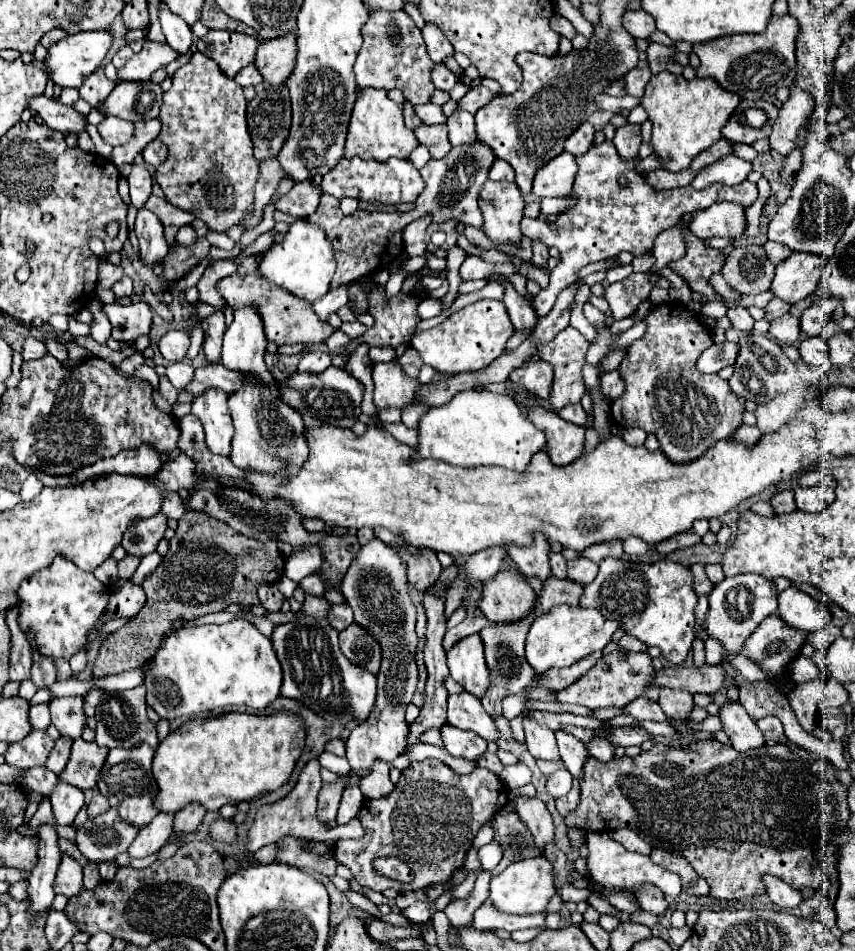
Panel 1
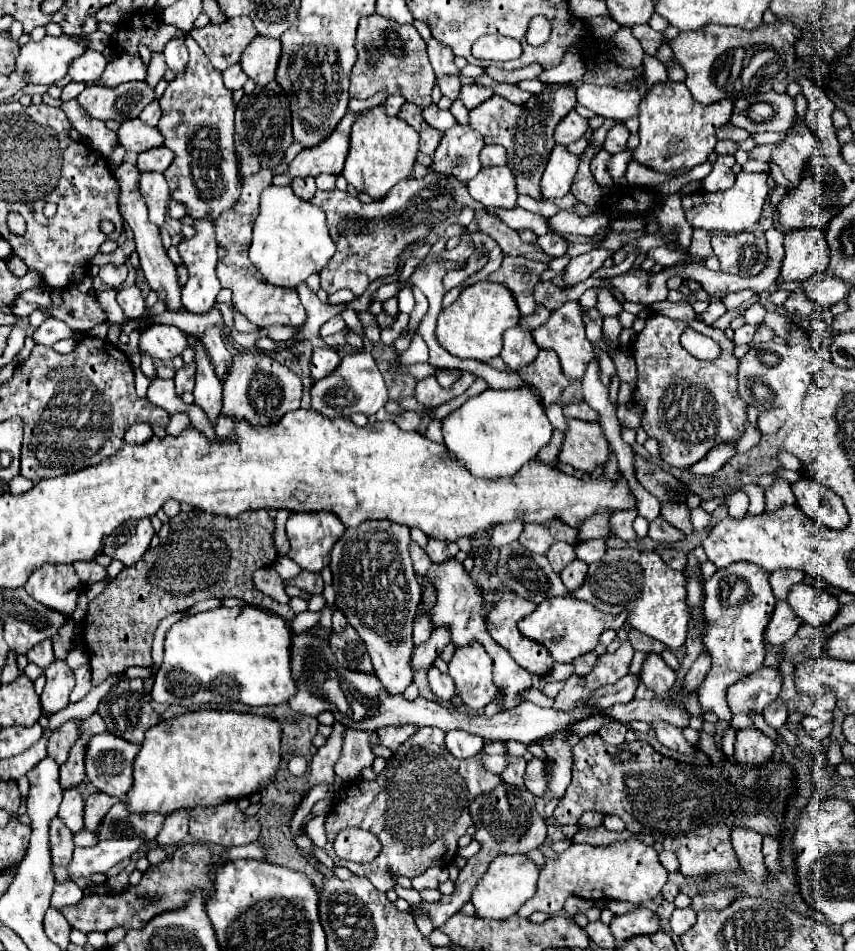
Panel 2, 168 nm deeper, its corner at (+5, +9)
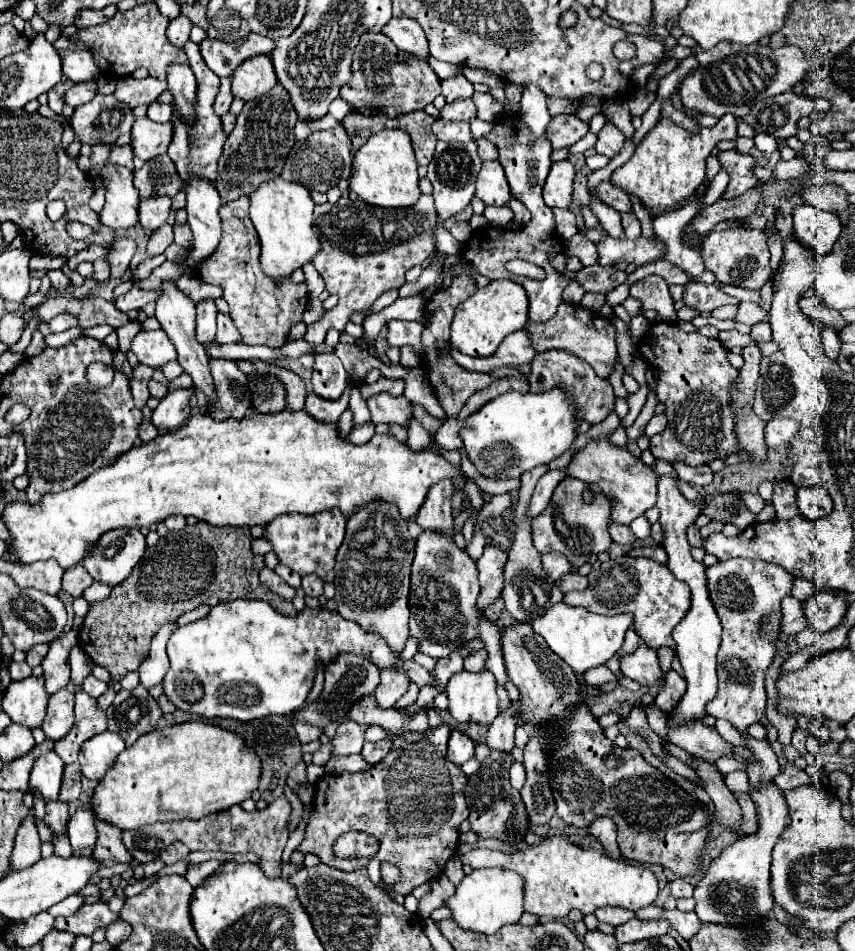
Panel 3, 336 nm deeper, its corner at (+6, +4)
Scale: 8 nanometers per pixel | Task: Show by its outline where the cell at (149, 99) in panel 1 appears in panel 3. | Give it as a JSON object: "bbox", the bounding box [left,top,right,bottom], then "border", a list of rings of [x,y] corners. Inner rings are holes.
{"bbox":[70,95,134,145],"border":[[[96,95],[92,101],[88,101],[86,105],[80,105],[74,109],[72,117],[70,117],[70,125],[76,133],[76,139],[82,145],[110,145],[116,143],[116,139],[124,133],[128,133],[132,129],[134,123],[134,115],[132,109],[126,103],[120,103],[114,95]]]}

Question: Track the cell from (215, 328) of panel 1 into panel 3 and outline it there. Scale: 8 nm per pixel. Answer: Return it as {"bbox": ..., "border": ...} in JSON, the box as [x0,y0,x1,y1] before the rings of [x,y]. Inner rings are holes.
{"bbox":[208,359,252,421],"border":[[[212,359],[210,361],[210,369],[212,369],[212,379],[214,379],[214,387],[216,387],[216,401],[208,405],[208,415],[212,415],[214,419],[236,419],[240,421],[250,409],[252,409],[252,395],[248,389],[248,375],[244,375],[236,361],[228,361],[228,359]]]}

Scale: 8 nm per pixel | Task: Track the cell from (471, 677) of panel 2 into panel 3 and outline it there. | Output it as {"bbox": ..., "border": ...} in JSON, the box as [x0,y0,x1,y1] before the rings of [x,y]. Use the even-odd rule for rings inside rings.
{"bbox":[448,669,498,727],"border":[[[486,669],[482,673],[460,671],[448,683],[448,711],[458,723],[478,723],[490,727],[498,717],[496,679]]]}

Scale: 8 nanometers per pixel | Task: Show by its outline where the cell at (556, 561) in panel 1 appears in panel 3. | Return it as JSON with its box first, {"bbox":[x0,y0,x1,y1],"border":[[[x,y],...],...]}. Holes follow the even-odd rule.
{"bbox":[540,553,574,581],"border":[[[544,553],[540,559],[542,559],[542,569],[544,569],[554,581],[560,579],[560,575],[566,575],[568,571],[574,569],[574,567],[568,563],[568,559],[564,559],[564,555]]]}

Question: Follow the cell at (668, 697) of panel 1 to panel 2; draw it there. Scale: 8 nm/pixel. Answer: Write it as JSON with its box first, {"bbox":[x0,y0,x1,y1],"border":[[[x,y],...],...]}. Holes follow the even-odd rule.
{"bbox":[641,654,677,696],"border":[[[649,654],[641,668],[641,682],[653,690],[657,696],[667,694],[675,686],[677,674],[659,658],[659,654]]]}

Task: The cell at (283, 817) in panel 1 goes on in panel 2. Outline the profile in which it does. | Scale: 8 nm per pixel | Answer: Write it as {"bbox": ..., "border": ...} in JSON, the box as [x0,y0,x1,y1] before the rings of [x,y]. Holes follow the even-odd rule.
{"bbox":[309,724,345,788],"border":[[[335,724],[333,726],[333,734],[327,738],[327,744],[323,748],[317,750],[317,754],[311,760],[309,766],[309,788],[313,784],[321,784],[321,782],[333,782],[335,780],[335,772],[333,766],[341,754],[341,730],[345,730],[343,724]]]}

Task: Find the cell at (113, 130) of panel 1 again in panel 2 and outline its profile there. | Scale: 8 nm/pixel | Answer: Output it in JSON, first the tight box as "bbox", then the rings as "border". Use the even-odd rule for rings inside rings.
{"bbox":[117,118,163,152],"border":[[[139,118],[121,122],[117,130],[117,142],[131,152],[143,152],[149,148],[157,148],[163,144],[163,138],[157,128],[143,124]]]}

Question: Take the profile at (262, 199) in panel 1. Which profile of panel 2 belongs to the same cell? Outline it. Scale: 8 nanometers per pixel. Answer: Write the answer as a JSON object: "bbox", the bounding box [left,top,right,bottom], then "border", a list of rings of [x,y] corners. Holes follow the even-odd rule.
{"bbox":[215,168,307,328],"border":[[[269,168],[259,170],[259,172],[251,174],[249,178],[245,178],[237,206],[233,206],[233,210],[225,210],[225,214],[221,214],[221,218],[215,220],[217,242],[219,242],[219,246],[223,246],[227,250],[227,256],[217,262],[217,278],[223,288],[229,288],[233,292],[235,308],[255,326],[259,326],[259,328],[273,326],[273,324],[301,326],[305,322],[307,314],[305,314],[305,308],[301,306],[299,292],[267,284],[265,278],[261,276],[261,272],[247,258],[253,224],[259,214],[259,196],[271,184],[271,178],[273,178],[273,172]]]}

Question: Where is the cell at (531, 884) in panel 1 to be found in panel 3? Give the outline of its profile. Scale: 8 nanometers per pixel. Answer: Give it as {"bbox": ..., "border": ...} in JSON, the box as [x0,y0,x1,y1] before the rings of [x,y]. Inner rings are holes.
{"bbox":[444,869,524,935],"border":[[[474,869],[458,885],[456,893],[444,903],[452,911],[452,919],[466,931],[476,931],[484,935],[496,933],[500,927],[518,923],[524,903],[524,883],[520,875],[504,869]]]}

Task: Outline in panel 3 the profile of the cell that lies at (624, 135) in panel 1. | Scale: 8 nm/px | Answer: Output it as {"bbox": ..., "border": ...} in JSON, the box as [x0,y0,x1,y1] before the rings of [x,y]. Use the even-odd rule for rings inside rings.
{"bbox":[594,121,626,159],"border":[[[606,121],[606,125],[602,127],[602,131],[598,133],[598,141],[596,141],[594,149],[596,149],[596,153],[606,155],[606,157],[612,159],[614,155],[618,155],[622,151],[624,141],[626,141],[626,137],[622,135],[622,131],[618,131],[612,123]]]}

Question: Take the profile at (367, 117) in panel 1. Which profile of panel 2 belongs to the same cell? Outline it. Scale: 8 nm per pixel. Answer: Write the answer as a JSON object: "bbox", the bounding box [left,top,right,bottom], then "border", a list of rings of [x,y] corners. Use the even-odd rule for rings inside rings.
{"bbox":[343,104,419,198],"border":[[[379,104],[355,114],[343,176],[357,190],[373,198],[383,198],[399,180],[411,176],[417,152],[419,152],[419,134],[401,118],[387,116],[385,106]]]}

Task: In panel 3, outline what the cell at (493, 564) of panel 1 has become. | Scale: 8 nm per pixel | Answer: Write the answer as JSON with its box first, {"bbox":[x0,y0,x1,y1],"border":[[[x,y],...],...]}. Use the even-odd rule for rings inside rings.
{"bbox":[528,467,568,519],"border":[[[568,467],[548,471],[548,473],[544,473],[544,475],[540,477],[540,481],[538,481],[538,485],[536,485],[536,491],[534,491],[534,495],[532,495],[530,507],[528,507],[530,519],[534,519],[544,507],[548,507],[554,487],[556,487],[562,479],[566,479],[566,477],[568,477]]]}

